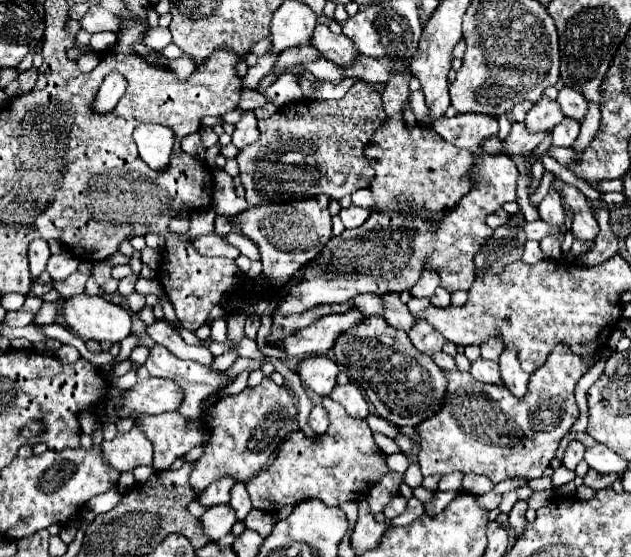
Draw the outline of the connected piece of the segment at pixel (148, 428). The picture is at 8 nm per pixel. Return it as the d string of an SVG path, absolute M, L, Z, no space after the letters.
M165 412L151 418L143 416L135 424L143 426L143 434L147 434L155 448L155 470L167 470L193 446L207 444L207 430L203 428L203 424L199 420L193 420L189 424L179 412Z

